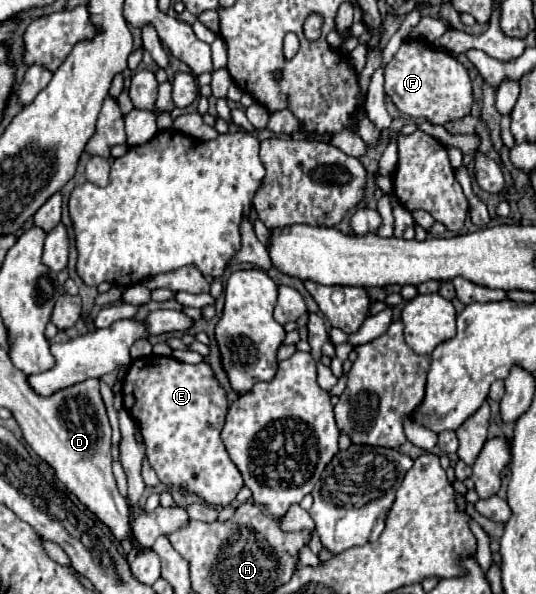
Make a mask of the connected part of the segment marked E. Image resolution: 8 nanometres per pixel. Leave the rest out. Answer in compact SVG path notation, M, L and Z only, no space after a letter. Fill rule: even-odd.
M149 355L129 365L123 383L125 411L141 425L147 459L169 489L197 493L213 505L231 505L243 487L243 477L221 441L227 415L225 391L207 363L187 365L173 357Z

